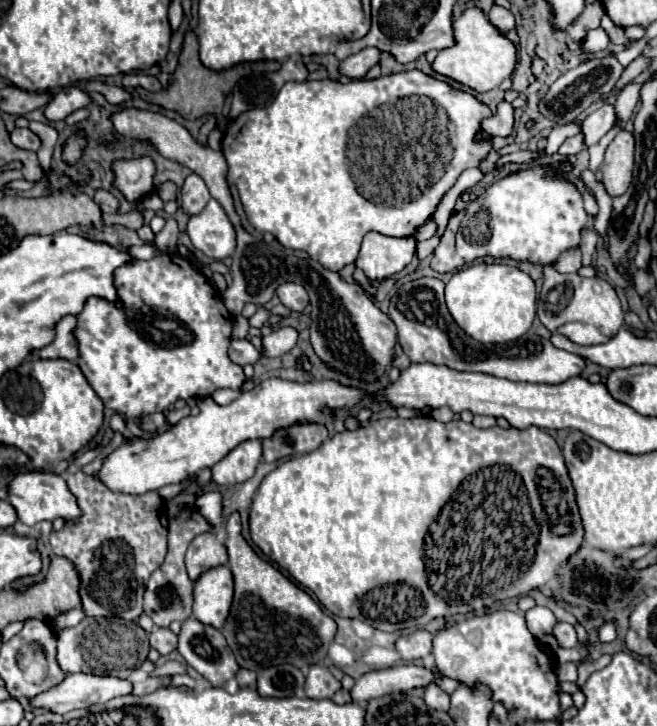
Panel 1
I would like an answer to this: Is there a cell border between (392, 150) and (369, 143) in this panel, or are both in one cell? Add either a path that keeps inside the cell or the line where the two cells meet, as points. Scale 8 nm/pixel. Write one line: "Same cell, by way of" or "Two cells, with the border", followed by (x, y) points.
Same cell, by way of (388, 139)

